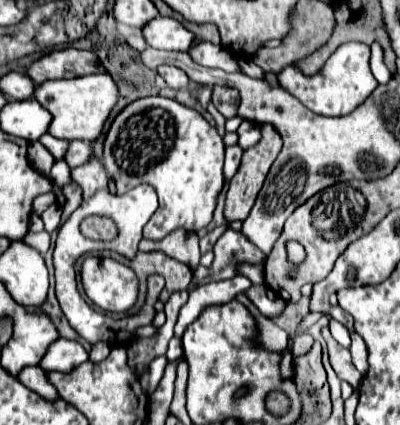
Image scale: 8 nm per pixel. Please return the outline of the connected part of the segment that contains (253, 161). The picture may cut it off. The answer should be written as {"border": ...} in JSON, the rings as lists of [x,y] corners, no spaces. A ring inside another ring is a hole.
{"border":[[[261,124],[261,140],[259,144],[243,150],[241,166],[237,174],[229,180],[227,200],[223,216],[231,222],[231,214],[243,214],[243,206],[247,206],[247,198],[257,198],[259,186],[263,184],[271,164],[281,152],[281,136],[271,124]]]}

